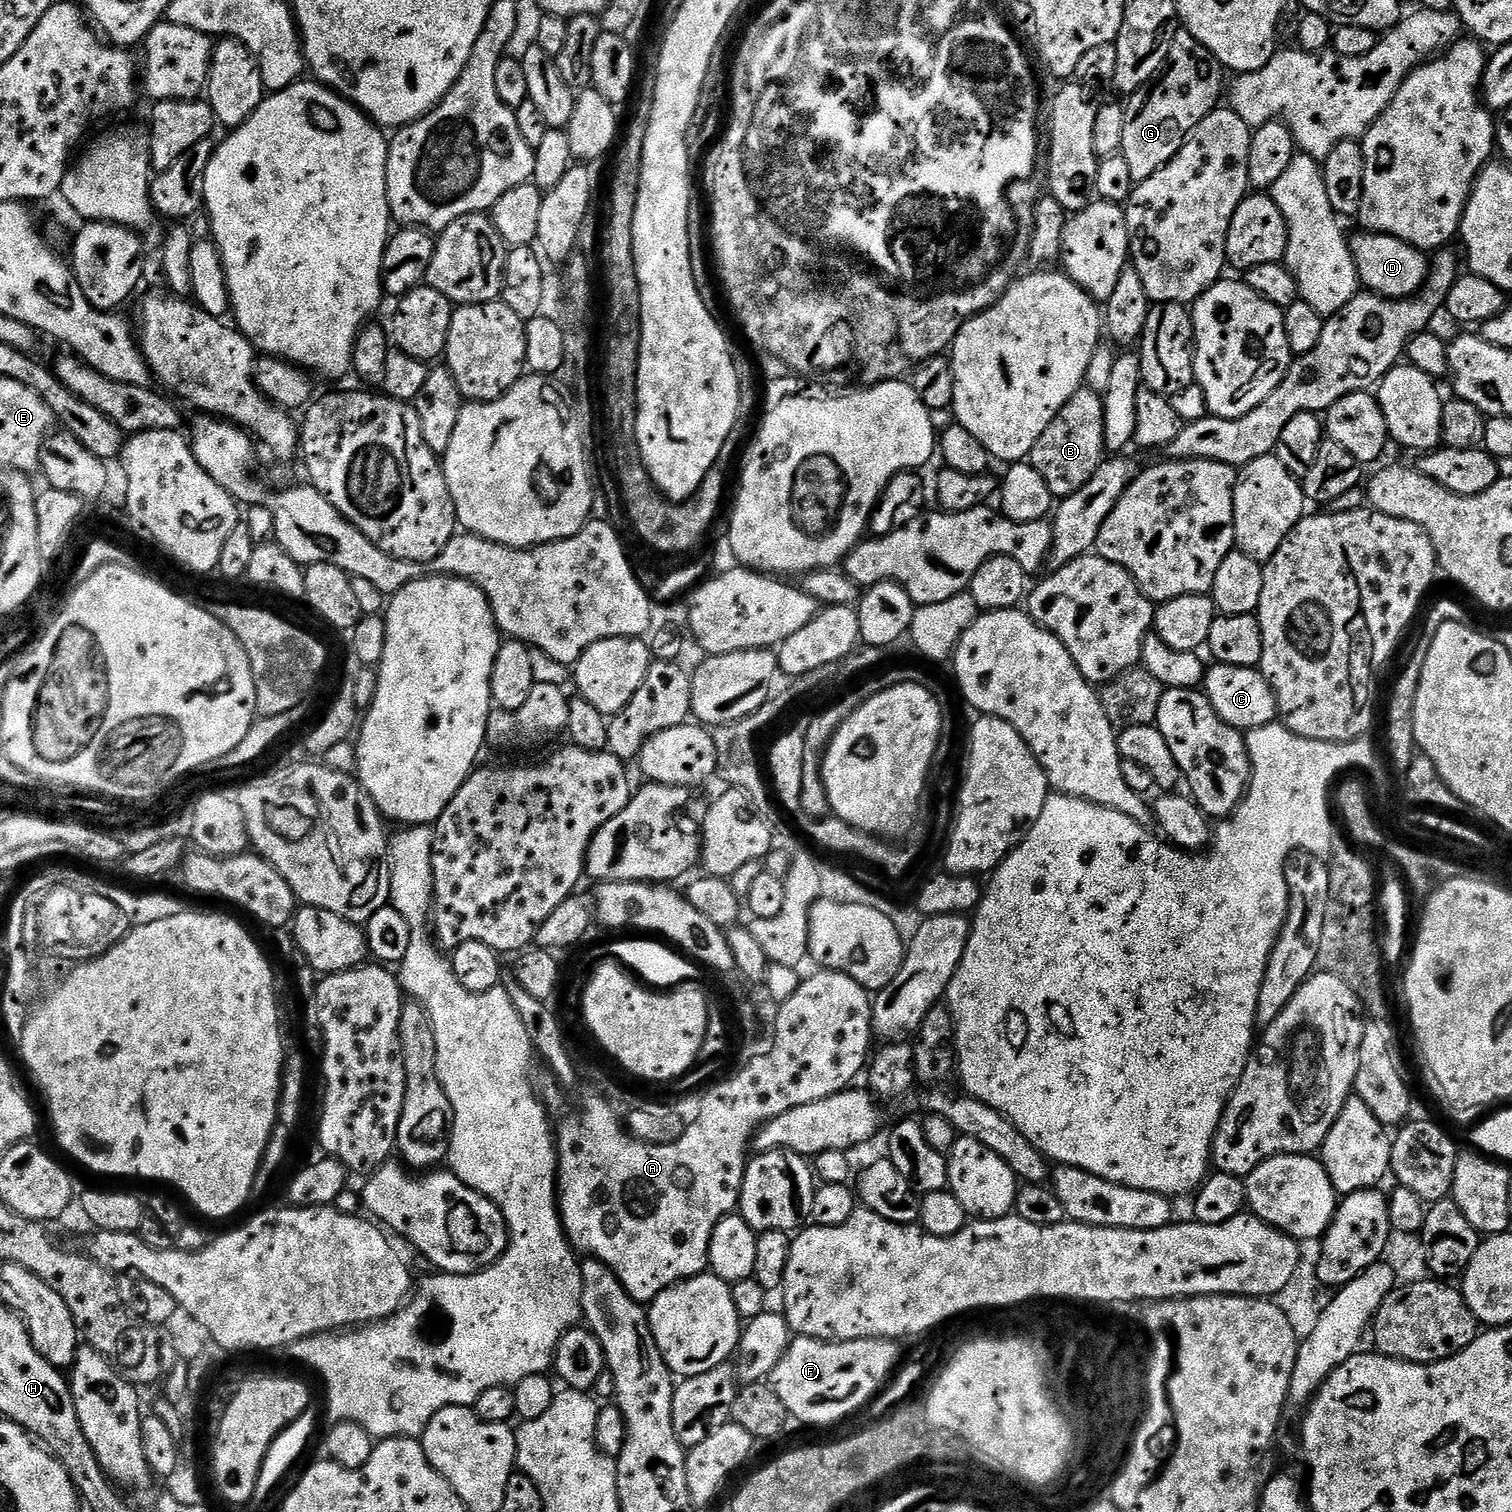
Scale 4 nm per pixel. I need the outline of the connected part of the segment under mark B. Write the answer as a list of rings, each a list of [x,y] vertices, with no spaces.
[[[1082,387],[1058,410],[1054,422],[1042,430],[1042,438],[1034,442],[1030,463],[1050,486],[1053,497],[1063,498],[1082,490],[1106,459],[1104,446],[1104,398],[1088,387]]]

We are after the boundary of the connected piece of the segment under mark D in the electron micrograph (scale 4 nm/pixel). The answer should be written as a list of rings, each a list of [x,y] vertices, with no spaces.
[[[1360,230],[1357,233],[1350,240],[1352,257],[1360,275],[1360,283],[1367,291],[1390,300],[1402,300],[1416,295],[1424,287],[1430,260],[1421,249],[1381,232]]]

